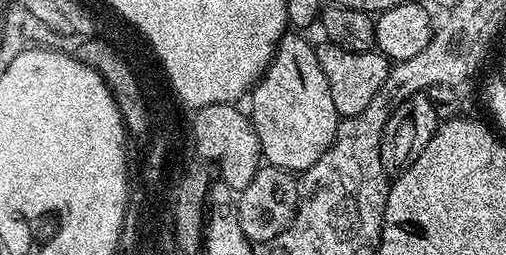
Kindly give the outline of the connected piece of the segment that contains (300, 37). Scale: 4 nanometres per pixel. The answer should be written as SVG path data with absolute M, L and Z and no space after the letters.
M300 32L285 33L276 43L274 56L264 73L260 75L260 81L255 83L250 91L250 99L252 98L250 117L253 128L258 132L263 161L267 165L293 172L308 170L318 160L322 160L322 152L330 148L341 120L340 113L334 108L334 100L330 97L326 76L322 68L318 68L316 46L308 43L304 37L305 35Z

